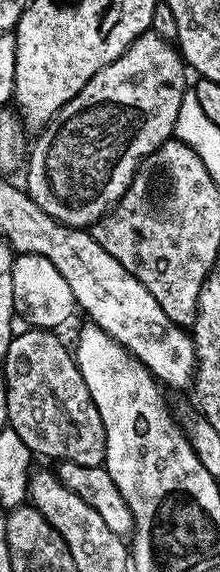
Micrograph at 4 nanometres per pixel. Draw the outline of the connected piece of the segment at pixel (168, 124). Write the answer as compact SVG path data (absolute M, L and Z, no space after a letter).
M152 31L136 37L127 47L127 51L123 51L123 55L119 55L119 59L115 59L110 65L104 65L102 69L85 84L83 91L79 91L79 95L75 95L75 99L67 102L67 104L49 120L48 125L36 134L37 142L35 142L34 145L32 142L31 148L28 150L27 168L24 170L24 173L26 173L23 185L28 192L29 198L39 207L43 207L43 211L47 211L47 215L51 215L51 219L55 219L59 223L70 225L73 229L92 227L100 217L105 216L105 214L121 200L121 196L127 191L127 187L133 181L133 176L137 174L137 168L141 166L141 162L144 161L145 157L154 153L162 143L170 140L170 138L174 136L180 104L183 103L187 90L185 73L187 74L187 66L176 44L174 44L172 40L161 38L157 33Z

